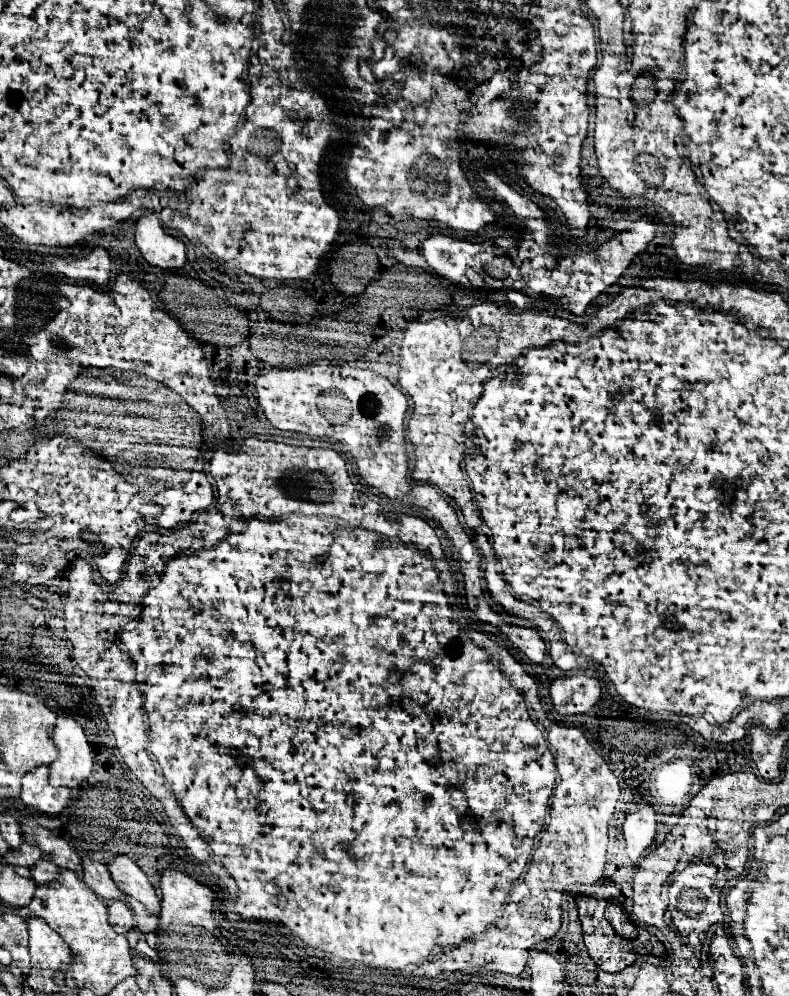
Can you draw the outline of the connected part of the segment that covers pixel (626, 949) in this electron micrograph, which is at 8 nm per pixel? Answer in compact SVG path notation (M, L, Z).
M578 895L576 897L576 905L578 905L578 913L580 913L580 923L582 923L582 935L584 935L584 945L590 953L590 957L594 959L594 963L598 965L600 971L606 973L618 973L622 969L626 969L628 965L632 965L640 955L656 955L656 957L666 957L664 945L650 935L644 927L638 927L638 939L630 941L620 937L610 923L604 917L604 909L606 909L606 901L598 901L594 897L586 897L586 895Z

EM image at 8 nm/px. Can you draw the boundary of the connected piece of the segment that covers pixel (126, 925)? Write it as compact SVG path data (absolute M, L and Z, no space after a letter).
M112 901L108 905L108 915L110 915L110 925L118 931L118 933L128 933L132 929L132 909L124 903L124 901Z

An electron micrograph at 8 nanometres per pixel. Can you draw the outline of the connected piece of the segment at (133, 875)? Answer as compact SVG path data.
M118 855L110 863L106 863L106 867L108 867L112 881L124 895L130 895L136 901L144 903L148 907L148 911L154 915L160 911L160 899L156 897L154 887L150 885L150 881L142 873L142 869L130 857Z

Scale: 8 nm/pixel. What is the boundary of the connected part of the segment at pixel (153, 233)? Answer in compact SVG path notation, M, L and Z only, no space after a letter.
M154 213L142 215L136 221L134 239L140 249L140 255L150 265L162 267L162 269L184 267L184 263L186 263L184 241L168 235Z

